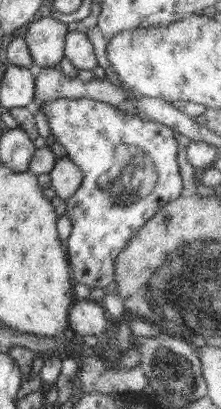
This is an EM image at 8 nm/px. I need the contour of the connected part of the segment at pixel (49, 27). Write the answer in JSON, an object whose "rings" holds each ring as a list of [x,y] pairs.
{"rings":[[[52,17],[42,18],[28,24],[27,30],[20,33],[25,39],[28,50],[36,67],[57,68],[64,56],[65,38],[67,35],[67,24]]]}

